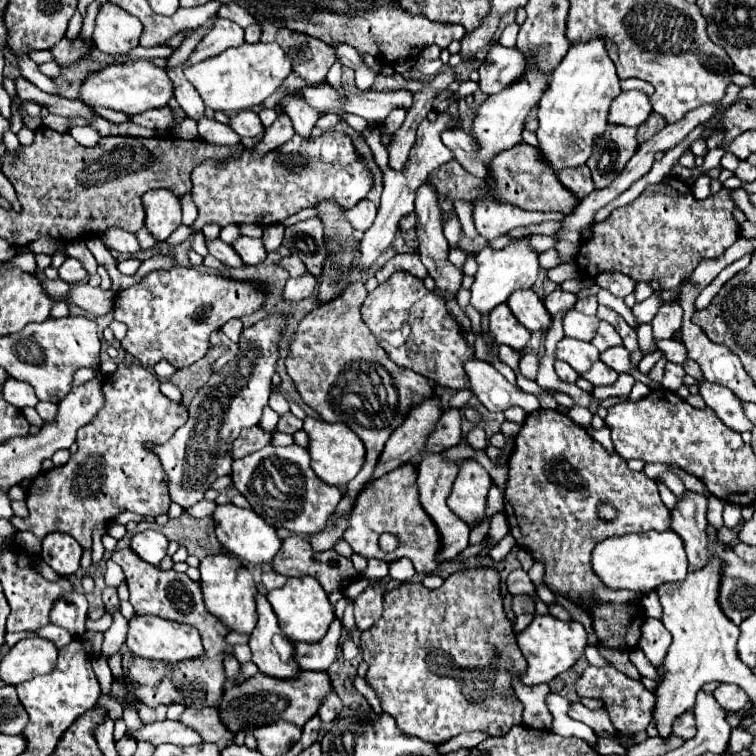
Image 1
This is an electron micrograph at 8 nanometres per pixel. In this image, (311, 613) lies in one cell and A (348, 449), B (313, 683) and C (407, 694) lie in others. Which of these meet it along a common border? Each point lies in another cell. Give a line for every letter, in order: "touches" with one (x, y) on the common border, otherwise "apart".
A: apart
B: apart
C: apart

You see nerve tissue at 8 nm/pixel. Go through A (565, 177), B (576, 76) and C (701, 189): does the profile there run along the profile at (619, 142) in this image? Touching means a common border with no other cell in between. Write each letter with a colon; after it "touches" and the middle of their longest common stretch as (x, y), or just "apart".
A: touches (591, 175)
B: touches (595, 144)
C: apart

